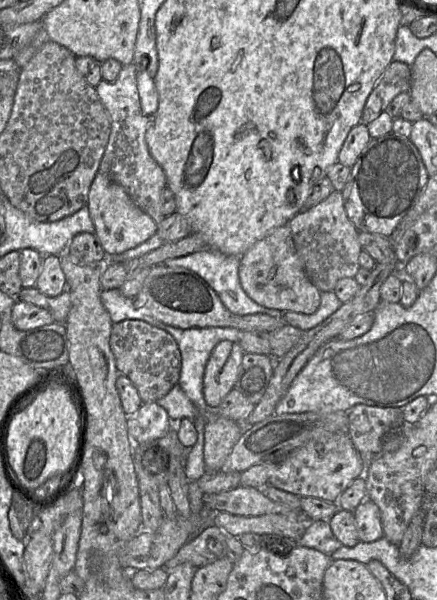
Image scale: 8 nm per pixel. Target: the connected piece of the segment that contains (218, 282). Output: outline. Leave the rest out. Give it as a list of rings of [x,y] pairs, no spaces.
[[[205,249],[186,256],[167,260],[163,262],[163,264],[169,267],[184,267],[202,277],[216,292],[224,306],[231,313],[241,316],[264,313],[275,318],[282,318],[282,311],[259,305],[243,290],[238,273],[240,257],[241,256],[226,255],[215,249]]]

